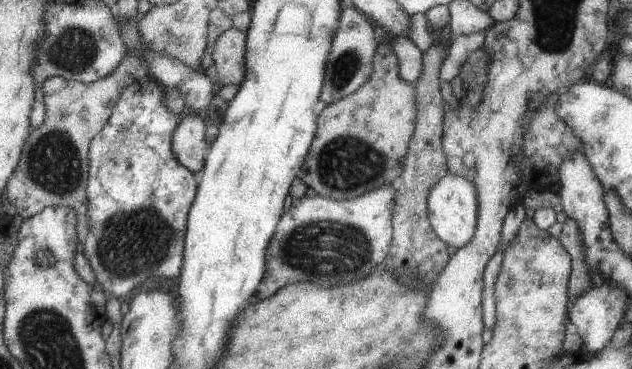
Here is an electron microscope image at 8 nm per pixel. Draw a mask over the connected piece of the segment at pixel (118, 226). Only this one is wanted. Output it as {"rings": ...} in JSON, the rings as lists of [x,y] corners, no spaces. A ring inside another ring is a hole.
{"rings":[[[147,75],[143,78],[138,78],[136,81],[131,81],[127,86],[120,90],[119,98],[109,116],[107,124],[100,133],[91,138],[88,148],[88,218],[87,218],[87,236],[83,238],[83,252],[82,254],[89,260],[89,266],[95,274],[96,286],[106,298],[117,298],[127,294],[133,286],[145,282],[147,278],[167,278],[167,276],[175,276],[178,278],[181,270],[181,262],[183,262],[183,236],[187,229],[187,210],[189,204],[195,200],[195,180],[193,180],[193,173],[187,167],[181,166],[176,155],[172,152],[172,138],[176,132],[177,126],[180,125],[182,116],[171,112],[167,106],[167,90],[161,84]]]}

